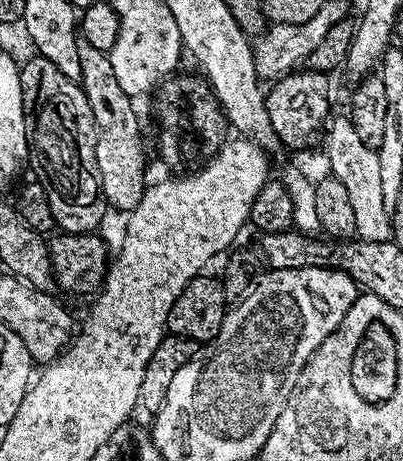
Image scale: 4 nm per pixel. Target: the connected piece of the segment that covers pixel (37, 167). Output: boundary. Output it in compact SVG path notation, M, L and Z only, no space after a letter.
M31 55L27 64L21 65L22 74L22 113L26 127L26 147L29 167L34 167L33 179L44 188L48 203L52 208L52 218L63 233L93 233L102 220L104 201L98 186L96 166L96 134L92 106L84 94L81 83L64 78L48 58Z

